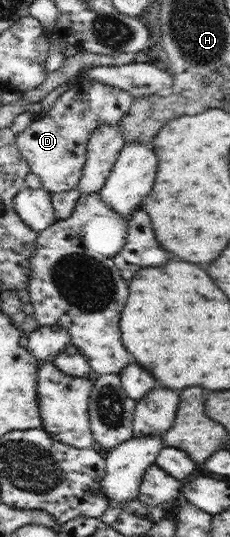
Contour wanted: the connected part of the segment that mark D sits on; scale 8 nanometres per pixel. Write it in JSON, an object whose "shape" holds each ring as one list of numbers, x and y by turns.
{"shape":[[97,80,79,81,61,94,47,115,33,114,33,121,16,134,16,144,29,163,30,171,39,176,43,189,51,193,78,187,87,159,87,140,99,124,117,124,131,107,134,97,123,89]]}

